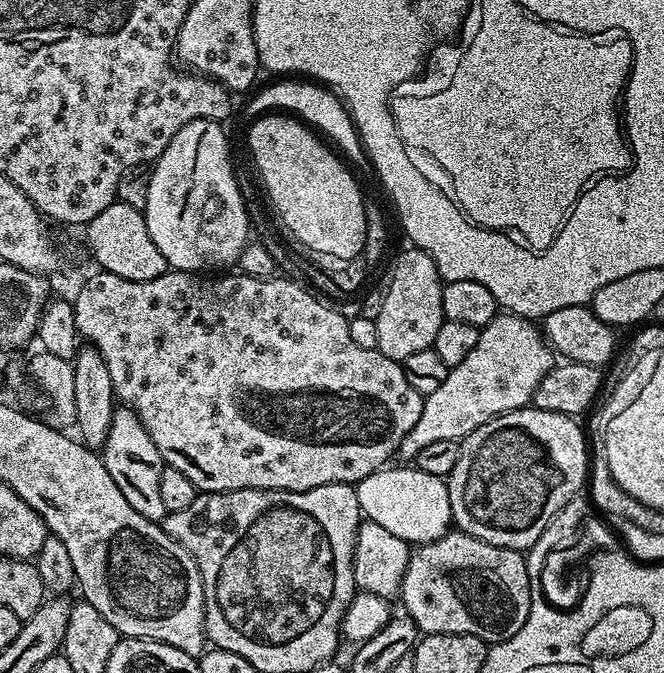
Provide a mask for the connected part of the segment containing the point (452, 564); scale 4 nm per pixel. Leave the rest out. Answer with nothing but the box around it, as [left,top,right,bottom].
[399,530,534,646]

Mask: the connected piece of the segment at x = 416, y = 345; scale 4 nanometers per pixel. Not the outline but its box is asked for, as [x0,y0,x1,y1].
[374,247,445,362]

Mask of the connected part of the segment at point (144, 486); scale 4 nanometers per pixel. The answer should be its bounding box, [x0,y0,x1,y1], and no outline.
[102,407,166,521]

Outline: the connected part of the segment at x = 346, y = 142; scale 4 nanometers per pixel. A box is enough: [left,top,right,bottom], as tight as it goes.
[246,78,370,170]

